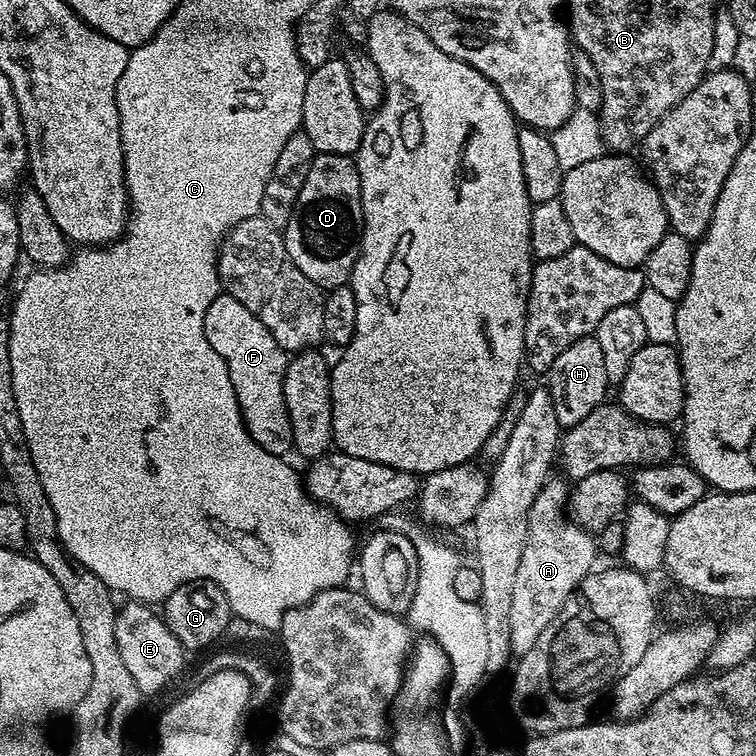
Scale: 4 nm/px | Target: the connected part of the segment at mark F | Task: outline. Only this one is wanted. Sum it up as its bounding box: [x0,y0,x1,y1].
[204,294,293,456]

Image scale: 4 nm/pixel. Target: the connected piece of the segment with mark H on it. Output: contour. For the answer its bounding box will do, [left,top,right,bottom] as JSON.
[546,335,610,429]

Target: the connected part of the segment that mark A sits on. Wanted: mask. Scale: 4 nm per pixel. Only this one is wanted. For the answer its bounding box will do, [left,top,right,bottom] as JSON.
[510,478,598,657]

